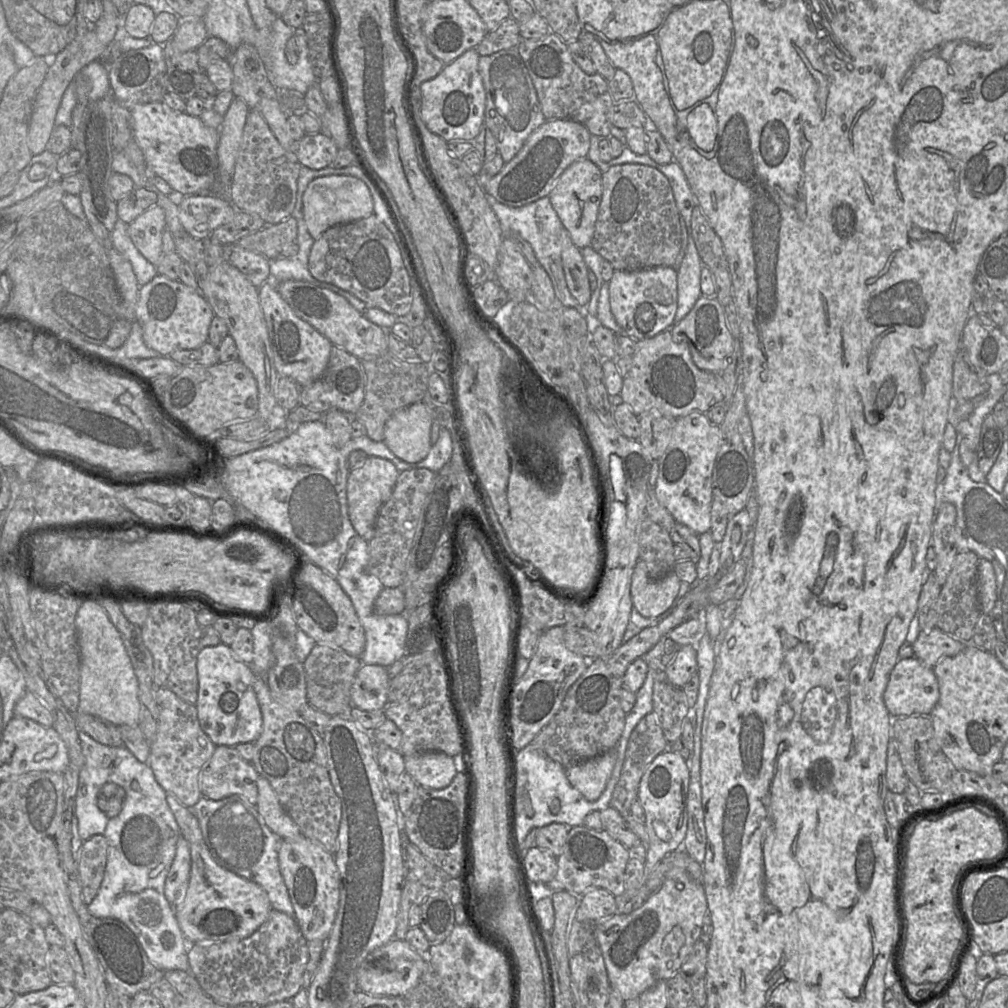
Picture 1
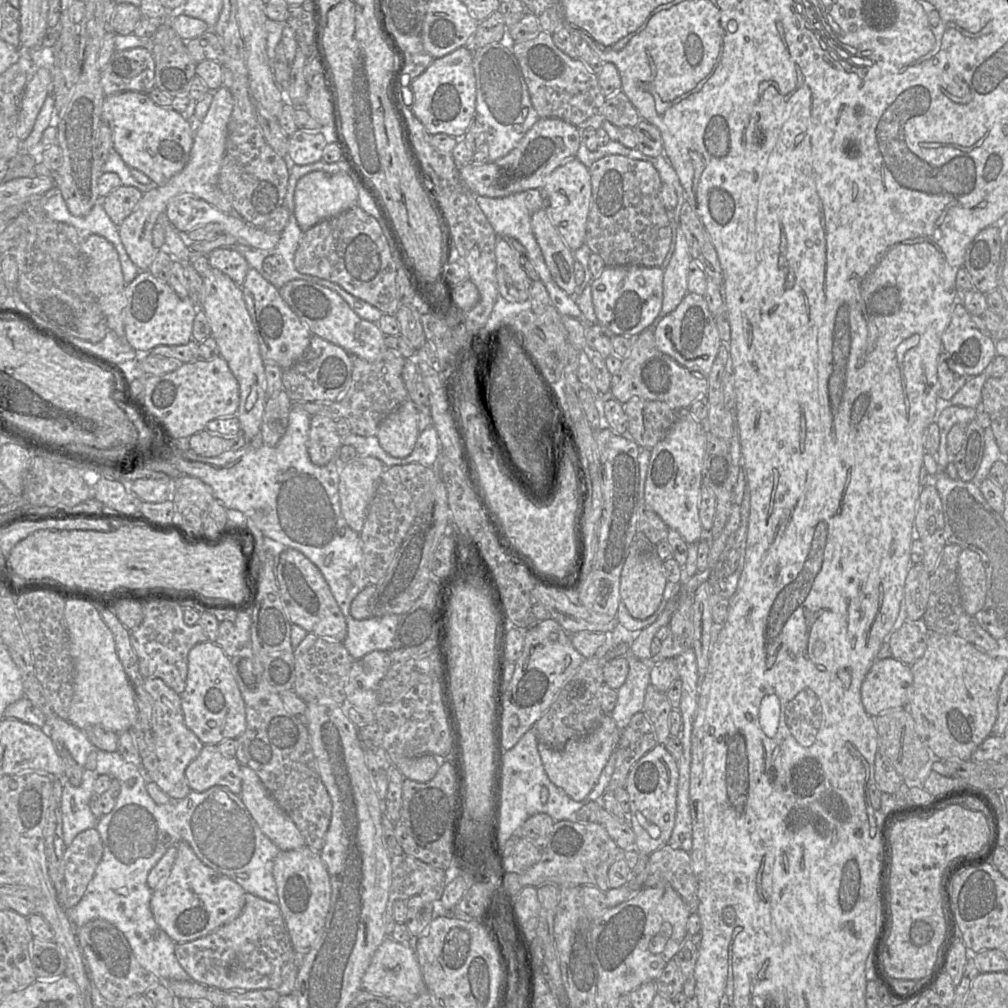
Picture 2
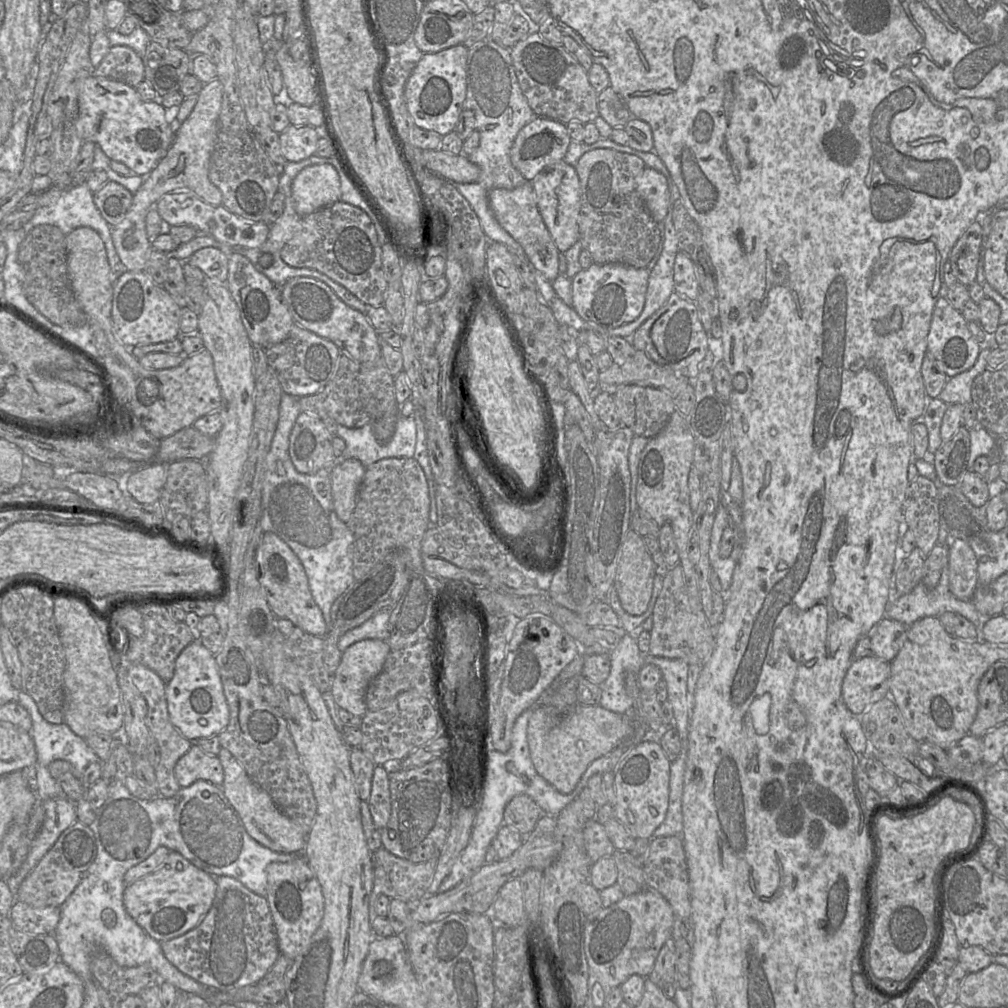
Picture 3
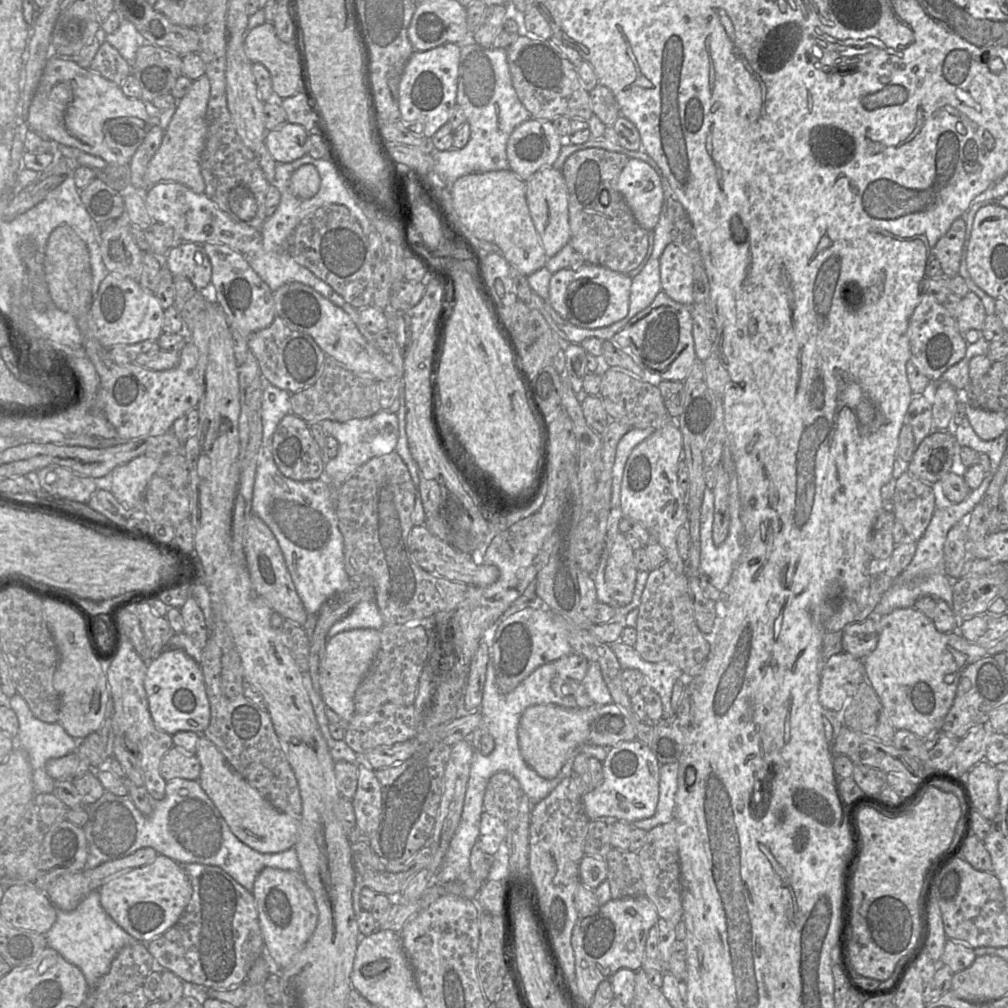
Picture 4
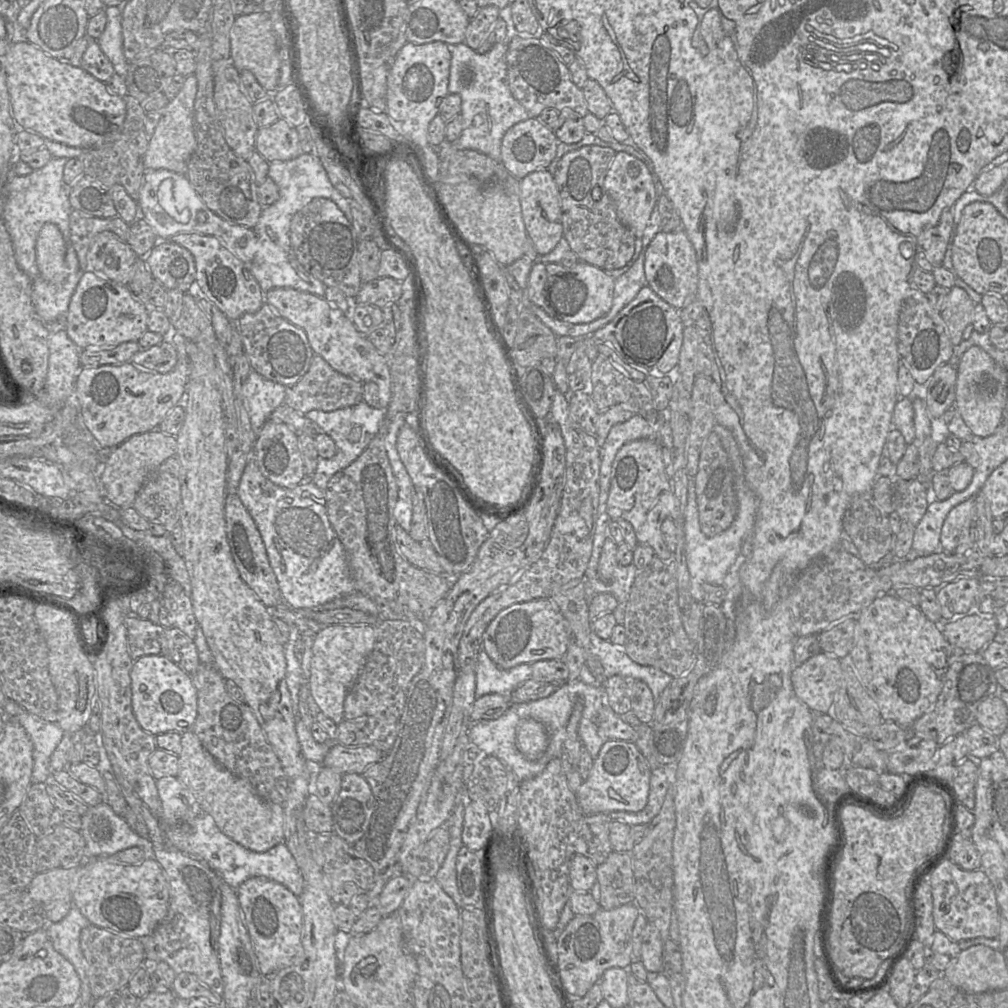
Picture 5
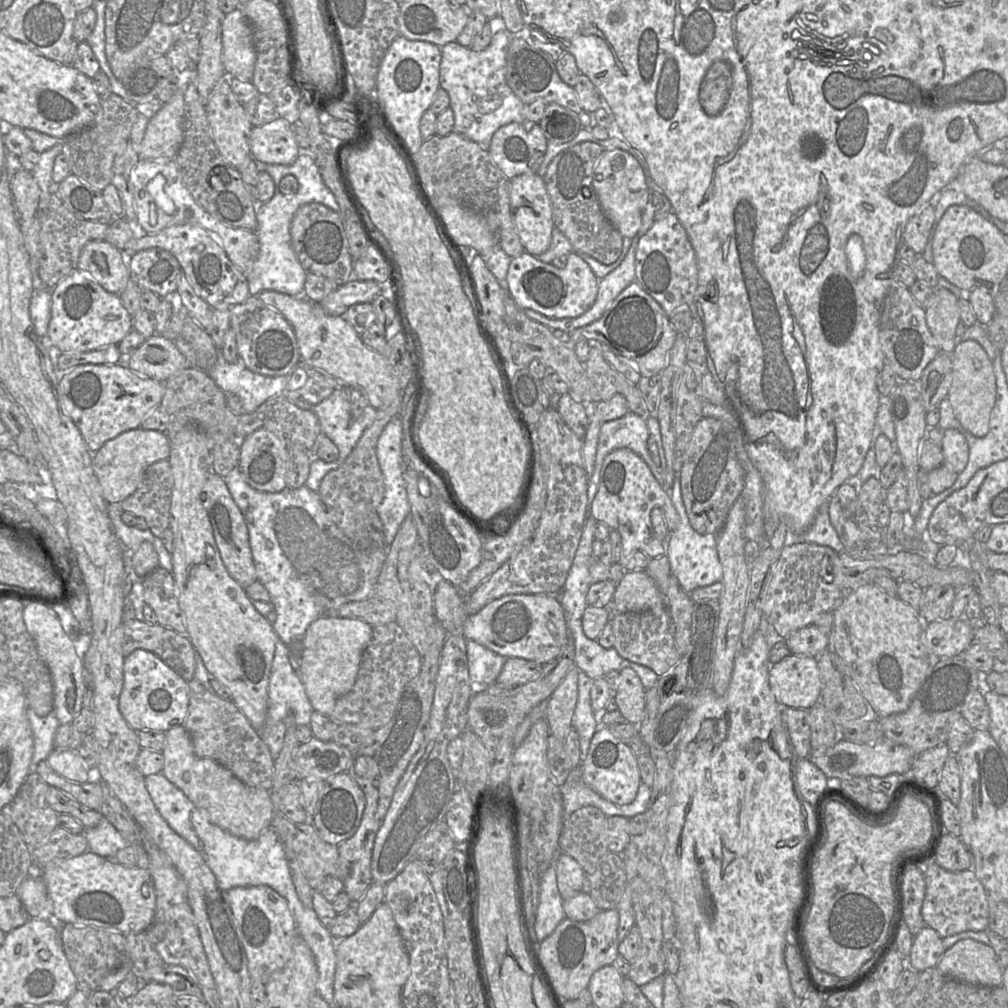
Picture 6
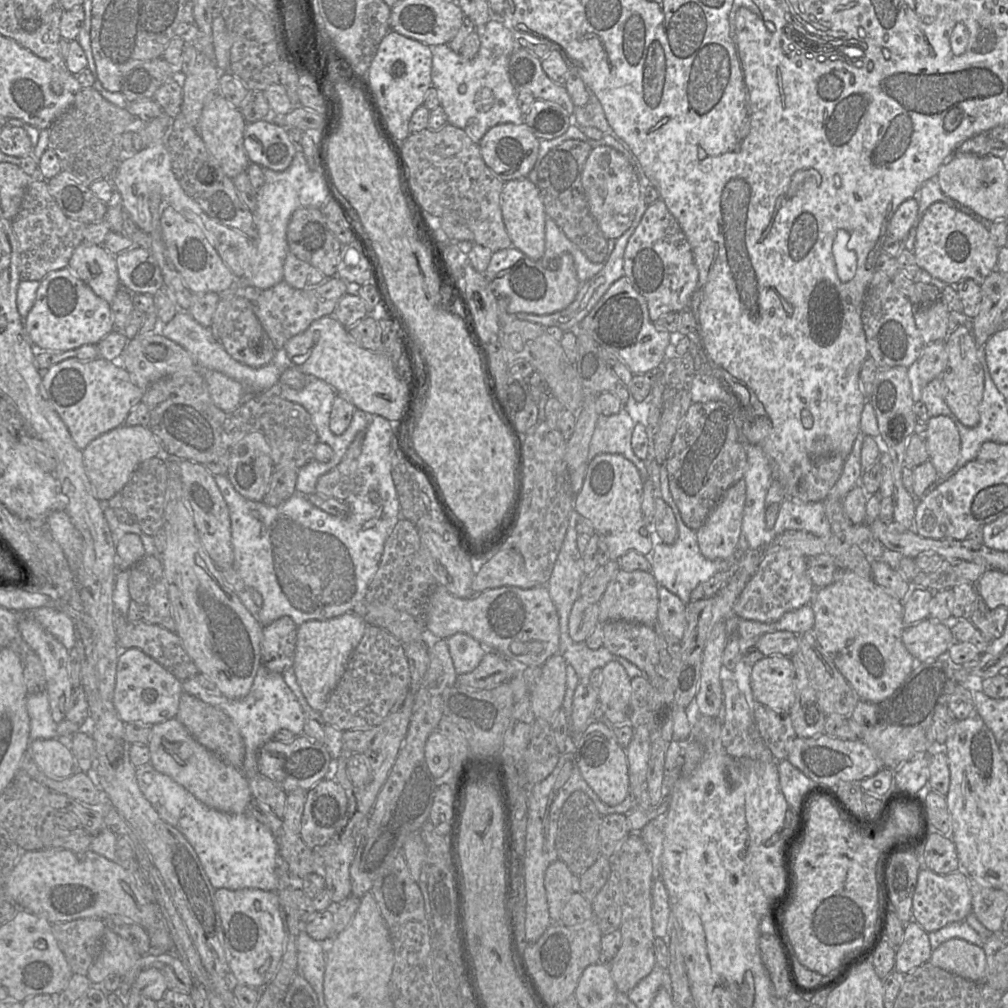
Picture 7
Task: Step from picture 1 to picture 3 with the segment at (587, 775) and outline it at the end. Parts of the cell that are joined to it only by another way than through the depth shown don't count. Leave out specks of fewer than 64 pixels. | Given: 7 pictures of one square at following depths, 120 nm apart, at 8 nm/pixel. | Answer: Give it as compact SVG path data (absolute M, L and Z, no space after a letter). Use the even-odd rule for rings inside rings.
M577 705L563 718L559 718L554 710L539 706L529 719L527 738L531 760L538 774L559 792L570 794L594 760L609 755L633 733L629 715L609 711L600 705Z

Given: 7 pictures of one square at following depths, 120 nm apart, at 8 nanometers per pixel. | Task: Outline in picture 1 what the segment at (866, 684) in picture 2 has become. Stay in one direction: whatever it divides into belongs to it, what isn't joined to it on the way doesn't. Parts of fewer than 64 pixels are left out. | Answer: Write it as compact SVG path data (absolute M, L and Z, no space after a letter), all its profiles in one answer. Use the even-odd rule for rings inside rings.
M915 657L899 659L890 672L883 693L884 704L892 717L929 715L939 700L939 685L931 667Z

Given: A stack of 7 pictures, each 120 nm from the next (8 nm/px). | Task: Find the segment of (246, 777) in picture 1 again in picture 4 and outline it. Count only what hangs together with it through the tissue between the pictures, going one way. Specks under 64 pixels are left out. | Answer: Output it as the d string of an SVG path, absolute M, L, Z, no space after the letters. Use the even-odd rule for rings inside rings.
M172 747L162 757L159 772L166 781L175 778L198 780L201 764L193 753L187 753L182 748Z

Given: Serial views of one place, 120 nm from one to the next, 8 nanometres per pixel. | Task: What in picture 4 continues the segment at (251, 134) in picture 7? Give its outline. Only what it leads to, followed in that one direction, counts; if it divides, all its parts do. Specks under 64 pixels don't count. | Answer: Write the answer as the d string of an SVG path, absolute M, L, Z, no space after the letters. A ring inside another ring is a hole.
M285 122L265 134L264 143L277 164L293 162L307 155L309 132L299 124Z

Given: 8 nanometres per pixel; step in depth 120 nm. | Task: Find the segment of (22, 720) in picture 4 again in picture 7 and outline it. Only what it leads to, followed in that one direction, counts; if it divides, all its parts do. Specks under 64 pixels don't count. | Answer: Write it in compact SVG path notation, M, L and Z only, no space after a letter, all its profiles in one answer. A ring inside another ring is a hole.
M46 692L28 693L26 706L30 719L30 740L56 738L57 723L52 718Z

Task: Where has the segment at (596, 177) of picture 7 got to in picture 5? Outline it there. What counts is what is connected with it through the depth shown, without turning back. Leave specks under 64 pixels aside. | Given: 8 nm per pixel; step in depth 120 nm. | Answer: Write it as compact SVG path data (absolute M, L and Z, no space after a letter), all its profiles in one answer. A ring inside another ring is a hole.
M618 151L606 173L604 187L615 204L619 220L636 238L642 238L657 200L653 178L646 164L633 155Z

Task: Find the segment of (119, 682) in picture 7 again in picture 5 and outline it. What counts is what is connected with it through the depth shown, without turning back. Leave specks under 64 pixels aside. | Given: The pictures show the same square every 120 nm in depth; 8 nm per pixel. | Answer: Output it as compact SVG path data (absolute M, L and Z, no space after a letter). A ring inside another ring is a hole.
M148 655L134 661L130 677L133 713L143 730L153 735L192 732L197 717L197 691L187 673L166 657Z

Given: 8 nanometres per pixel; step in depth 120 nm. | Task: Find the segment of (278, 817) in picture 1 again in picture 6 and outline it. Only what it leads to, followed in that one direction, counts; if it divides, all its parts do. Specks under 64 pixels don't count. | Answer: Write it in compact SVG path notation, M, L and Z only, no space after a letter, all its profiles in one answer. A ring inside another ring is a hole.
M176 725L165 732L162 750L162 774L198 807L215 825L228 833L253 840L270 828L274 807L268 790L255 788L242 782L229 769L207 757L199 757L183 725Z

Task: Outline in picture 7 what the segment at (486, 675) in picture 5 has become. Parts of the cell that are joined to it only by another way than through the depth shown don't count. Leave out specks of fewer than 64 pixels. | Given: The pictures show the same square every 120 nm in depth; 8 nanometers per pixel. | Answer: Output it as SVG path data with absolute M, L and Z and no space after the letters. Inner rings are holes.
M463 633L447 638L446 643L458 675L475 670L488 652L478 641Z

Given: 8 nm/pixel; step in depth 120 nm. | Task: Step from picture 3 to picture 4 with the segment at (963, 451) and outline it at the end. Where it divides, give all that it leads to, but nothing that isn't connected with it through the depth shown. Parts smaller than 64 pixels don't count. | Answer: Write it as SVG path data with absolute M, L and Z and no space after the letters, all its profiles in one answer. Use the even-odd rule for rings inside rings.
M936 431L917 445L907 472L928 484L939 482L951 472L963 475L967 467L961 463L960 447L955 434Z

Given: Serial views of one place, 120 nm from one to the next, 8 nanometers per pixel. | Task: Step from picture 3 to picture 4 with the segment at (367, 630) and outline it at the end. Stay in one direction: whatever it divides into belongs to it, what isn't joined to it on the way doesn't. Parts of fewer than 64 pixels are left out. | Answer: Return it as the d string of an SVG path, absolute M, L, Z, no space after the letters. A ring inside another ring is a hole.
M360 602L347 616L331 627L327 636L327 641L329 638L343 631L360 628L371 628L380 631L383 626L384 620L376 602Z

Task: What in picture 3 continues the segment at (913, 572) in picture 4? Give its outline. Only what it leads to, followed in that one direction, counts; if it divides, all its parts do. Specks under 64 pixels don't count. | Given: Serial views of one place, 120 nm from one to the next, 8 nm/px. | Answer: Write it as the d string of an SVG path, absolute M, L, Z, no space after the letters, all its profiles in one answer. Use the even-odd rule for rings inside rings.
M947 568L935 588L929 589L921 582L911 592L892 597L885 607L884 617L911 625L919 619L936 617L945 612L961 615L976 627L981 623L971 601L960 600L951 593Z

